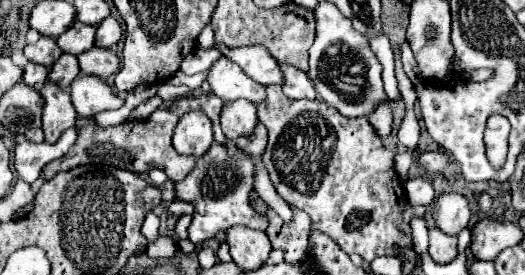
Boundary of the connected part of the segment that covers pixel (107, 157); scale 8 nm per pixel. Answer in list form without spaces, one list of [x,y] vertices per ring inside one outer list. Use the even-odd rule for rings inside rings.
[[[158,110],[146,120],[126,120],[118,126],[108,126],[108,128],[96,126],[92,118],[78,118],[76,126],[80,128],[80,136],[76,144],[70,148],[66,156],[62,156],[60,160],[52,160],[52,164],[44,168],[46,180],[50,180],[60,170],[70,170],[80,164],[110,164],[136,174],[150,172],[152,166],[156,166],[164,170],[172,182],[180,182],[190,174],[190,170],[196,164],[196,158],[180,156],[174,150],[172,132],[176,124],[178,124],[178,116],[174,112],[158,112]]]

